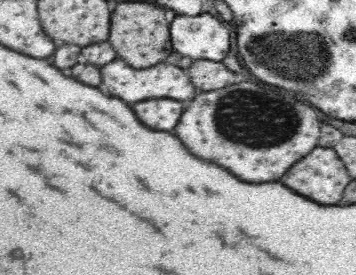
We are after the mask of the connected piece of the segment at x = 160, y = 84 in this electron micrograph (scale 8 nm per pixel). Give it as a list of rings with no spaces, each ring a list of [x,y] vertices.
[[[115,59],[111,63],[107,63],[105,67],[101,67],[101,77],[103,77],[103,85],[105,85],[105,91],[123,99],[123,101],[145,101],[145,99],[175,99],[175,101],[185,101],[185,99],[193,99],[197,95],[195,87],[191,85],[191,79],[189,75],[171,65],[171,63],[159,63],[151,69],[131,69],[125,61],[121,59]]]

